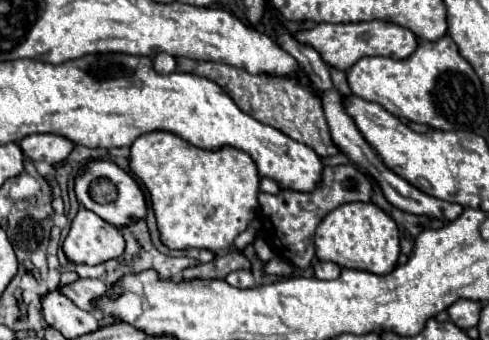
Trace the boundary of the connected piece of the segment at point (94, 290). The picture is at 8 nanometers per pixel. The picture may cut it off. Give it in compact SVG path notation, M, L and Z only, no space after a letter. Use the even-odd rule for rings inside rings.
M81 277L75 283L61 287L59 291L67 299L71 299L79 309L85 311L95 311L93 299L97 299L99 295L115 295L115 289L111 285L105 285L99 279L81 279Z

